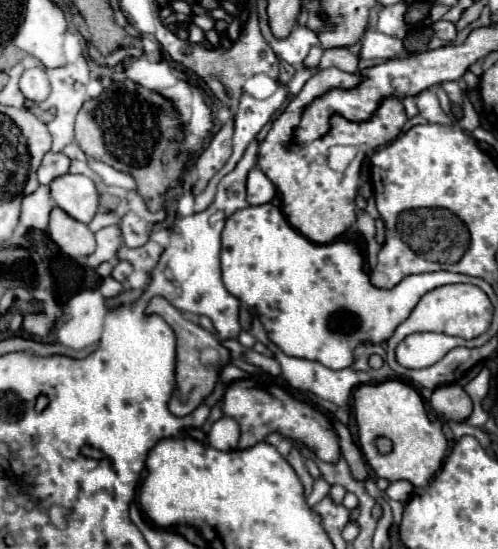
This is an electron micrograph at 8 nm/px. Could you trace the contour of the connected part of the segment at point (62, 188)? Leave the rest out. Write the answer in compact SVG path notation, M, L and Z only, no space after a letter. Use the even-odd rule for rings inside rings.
M66 173L50 183L54 203L82 223L90 223L98 211L98 191L90 177Z

